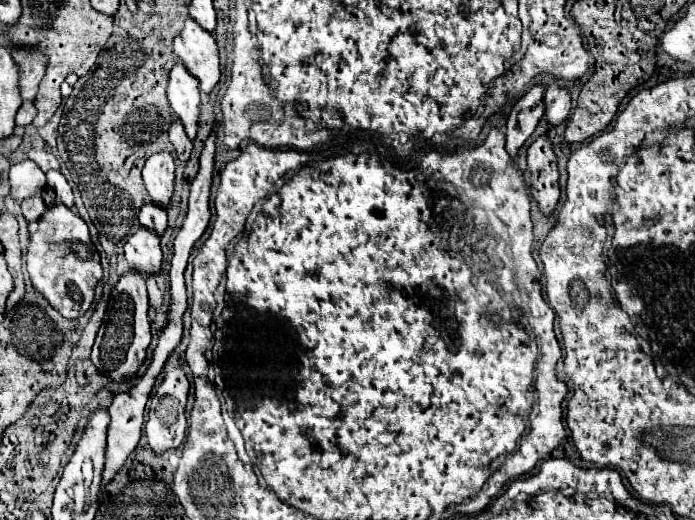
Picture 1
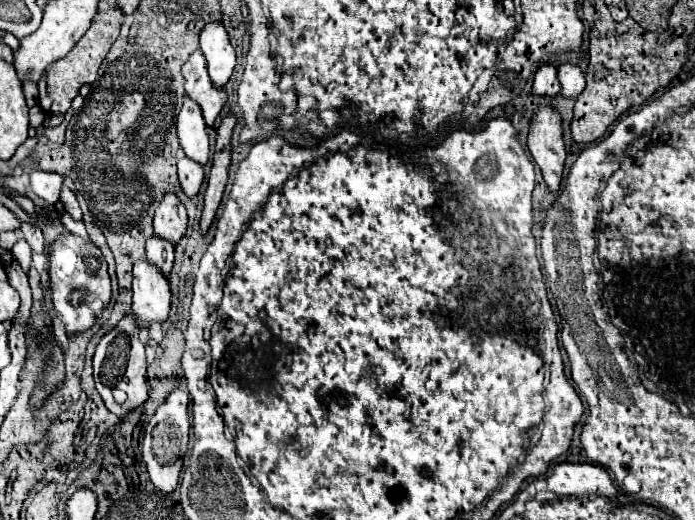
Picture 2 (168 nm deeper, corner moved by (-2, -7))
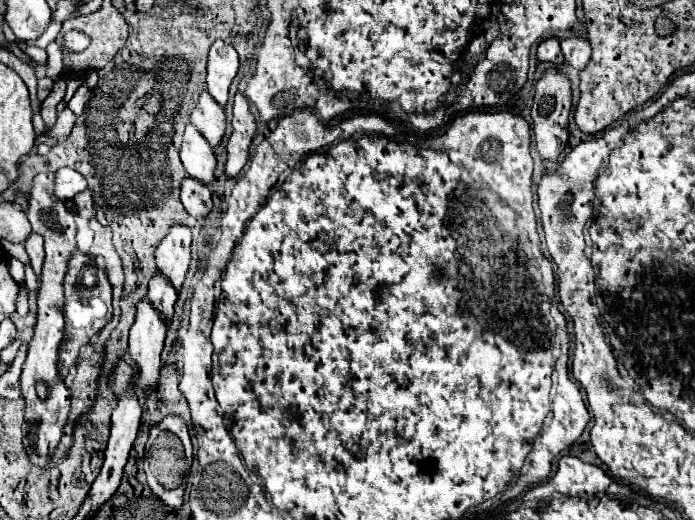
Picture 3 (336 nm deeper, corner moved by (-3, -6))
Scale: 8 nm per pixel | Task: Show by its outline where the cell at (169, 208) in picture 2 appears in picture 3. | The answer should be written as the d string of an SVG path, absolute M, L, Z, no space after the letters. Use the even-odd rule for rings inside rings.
M172 226L170 234L156 248L158 272L174 286L180 294L188 266L190 266L190 230L186 226Z

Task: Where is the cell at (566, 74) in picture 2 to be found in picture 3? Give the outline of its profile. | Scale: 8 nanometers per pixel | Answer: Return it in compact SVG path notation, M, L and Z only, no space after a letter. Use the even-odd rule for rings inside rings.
M570 36L566 40L560 42L564 58L568 60L568 64L572 64L576 70L582 70L588 60L590 60L590 42L584 36Z

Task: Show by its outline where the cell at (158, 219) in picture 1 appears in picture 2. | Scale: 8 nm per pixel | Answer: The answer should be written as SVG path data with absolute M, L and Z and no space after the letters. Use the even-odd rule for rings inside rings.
M151 235L145 247L147 247L147 259L155 263L163 271L165 277L169 277L169 271L173 267L173 245L167 239Z

